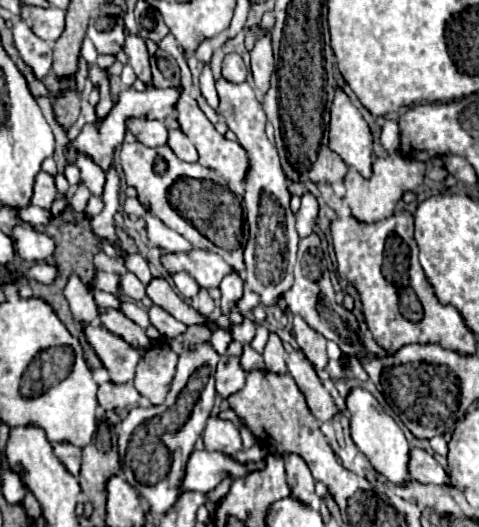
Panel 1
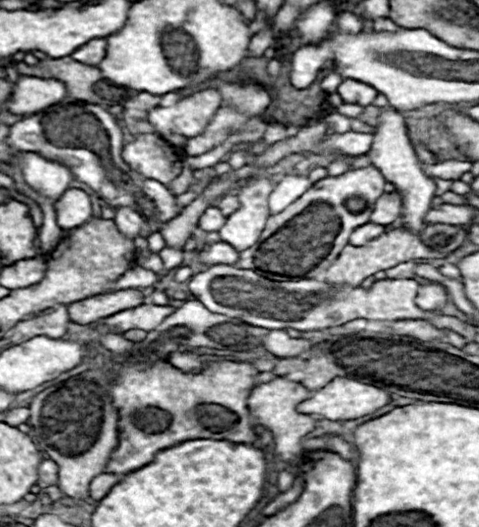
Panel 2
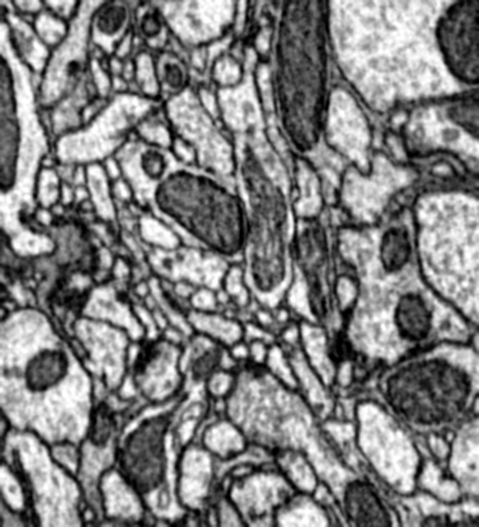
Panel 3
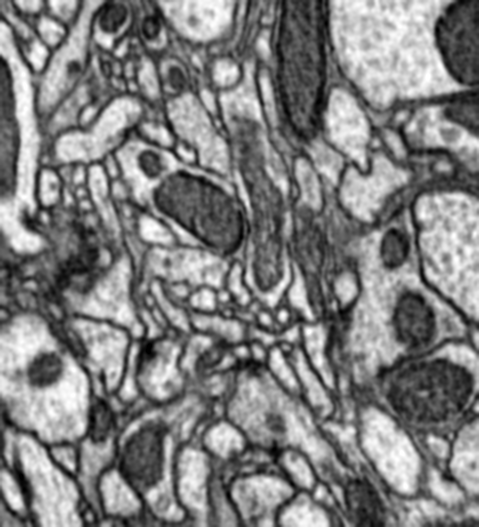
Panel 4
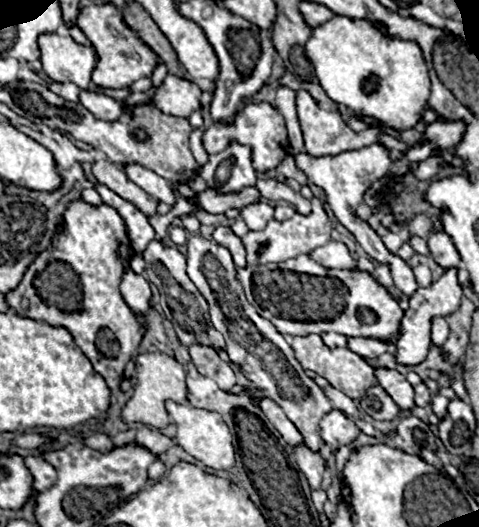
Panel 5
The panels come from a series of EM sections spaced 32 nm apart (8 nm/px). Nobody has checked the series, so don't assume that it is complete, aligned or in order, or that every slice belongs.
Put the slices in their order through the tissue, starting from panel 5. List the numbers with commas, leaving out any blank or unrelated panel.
5, 4, 3, 2, 1

